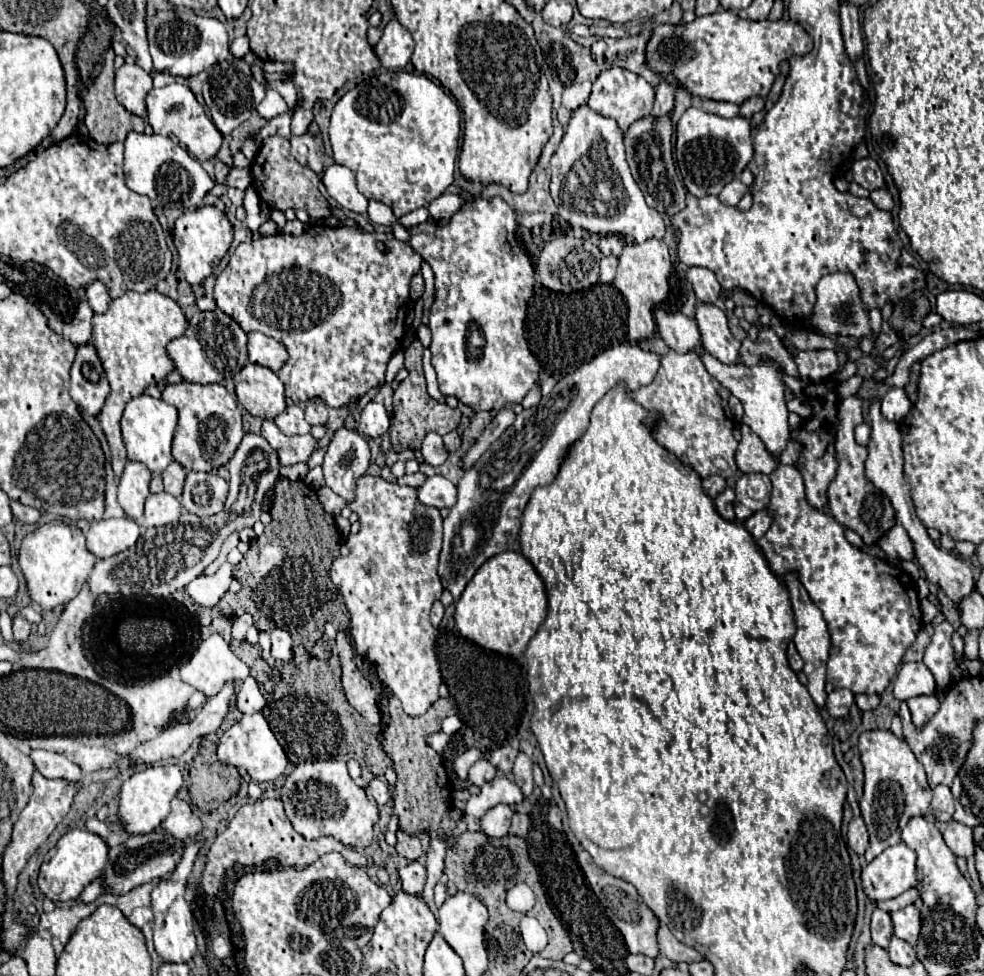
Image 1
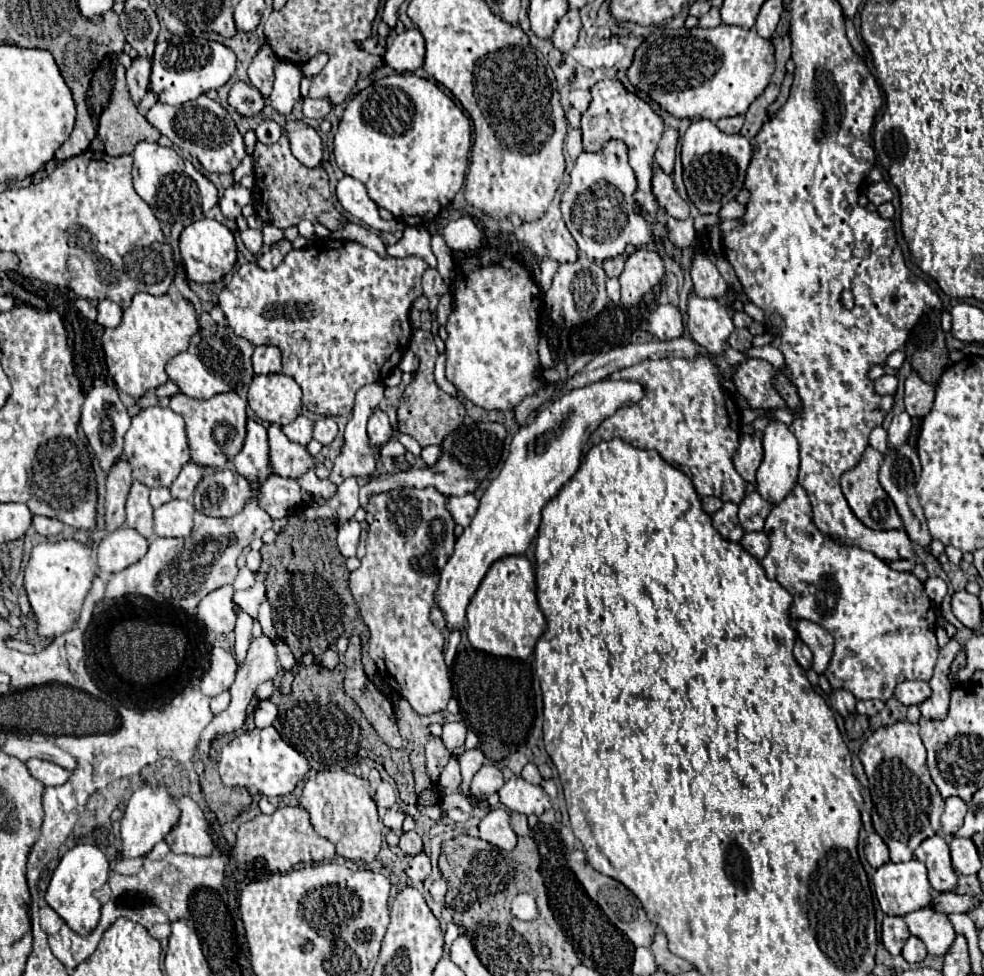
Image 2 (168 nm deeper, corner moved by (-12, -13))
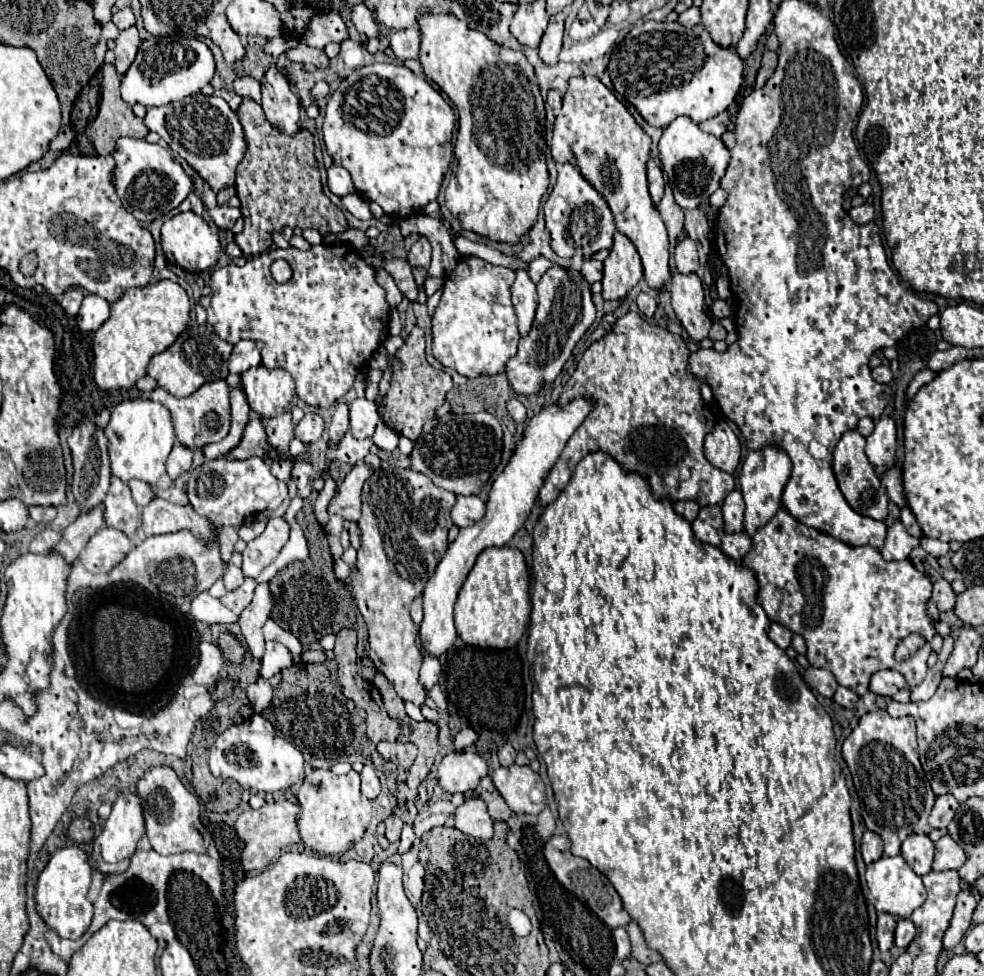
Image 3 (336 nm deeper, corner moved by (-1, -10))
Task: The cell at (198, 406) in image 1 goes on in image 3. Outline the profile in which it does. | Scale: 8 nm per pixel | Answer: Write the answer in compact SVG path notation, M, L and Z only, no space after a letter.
M216 380L216 382L210 382L210 384L202 384L202 388L198 388L198 392L194 392L186 398L176 398L162 388L154 388L150 398L154 402L160 402L162 406L166 406L170 410L174 434L176 434L180 444L184 444L188 448L202 448L204 444L220 442L230 430L228 392L230 392L230 386L226 384L226 380Z

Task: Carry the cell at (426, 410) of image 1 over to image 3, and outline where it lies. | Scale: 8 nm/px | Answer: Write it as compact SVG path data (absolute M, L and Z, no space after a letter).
M414 326L412 332L408 334L404 346L394 354L394 358L386 358L384 346L378 348L378 352L374 352L374 356L368 360L368 364L372 368L378 370L386 370L390 364L392 370L392 378L390 378L390 388L382 398L382 408L380 414L384 418L384 422L398 434L416 440L422 432L422 426L426 420L432 420L436 416L436 410L442 406L446 392L452 388L452 378L450 374L446 374L444 370L436 370L426 362L424 356L424 332L420 326Z

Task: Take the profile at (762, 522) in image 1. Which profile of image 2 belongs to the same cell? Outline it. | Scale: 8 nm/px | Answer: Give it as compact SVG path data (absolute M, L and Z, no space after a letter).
M759 531L759 533L745 533L743 539L741 539L741 545L745 551L749 551L753 557L757 559L763 559L769 551L769 539L765 539L765 533Z

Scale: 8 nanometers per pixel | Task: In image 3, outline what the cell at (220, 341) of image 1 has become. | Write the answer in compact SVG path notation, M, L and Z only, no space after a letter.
M192 324L176 338L176 342L168 350L156 354L150 360L146 372L148 372L148 376L152 376L158 382L160 388L170 392L172 396L190 396L202 384L228 376L230 352L232 352L232 344L220 340L212 328Z

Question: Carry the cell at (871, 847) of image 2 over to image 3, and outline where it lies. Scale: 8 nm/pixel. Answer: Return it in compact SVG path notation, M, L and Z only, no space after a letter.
M864 832L860 850L862 850L862 858L864 858L866 864L878 860L882 856L882 850L884 850L882 848L882 838L878 834L874 834L874 832Z

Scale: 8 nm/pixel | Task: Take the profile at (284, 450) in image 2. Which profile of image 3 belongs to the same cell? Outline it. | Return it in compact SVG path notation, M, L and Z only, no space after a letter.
M254 418L254 420L248 420L238 448L232 448L226 456L228 458L238 458L238 460L252 458L252 456L262 458L264 456L264 446L266 446L264 426L262 426L262 422L258 418Z

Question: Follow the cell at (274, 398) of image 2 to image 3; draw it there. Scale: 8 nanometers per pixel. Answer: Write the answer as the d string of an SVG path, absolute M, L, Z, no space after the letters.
M264 364L242 374L242 388L250 408L266 418L288 412L296 394L290 372L284 368L266 368Z

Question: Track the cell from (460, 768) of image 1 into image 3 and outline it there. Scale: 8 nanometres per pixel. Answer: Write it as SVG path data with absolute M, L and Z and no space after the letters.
M462 726L456 734L456 740L454 740L454 746L456 746L456 752L464 752L466 748L470 748L474 742L476 742L476 732L470 728L470 726Z

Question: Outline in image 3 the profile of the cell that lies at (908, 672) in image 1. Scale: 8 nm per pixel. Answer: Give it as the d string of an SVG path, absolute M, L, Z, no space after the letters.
M894 670L874 672L874 676L870 678L870 690L880 696L894 696L902 688L908 688L908 684L906 684L904 676Z

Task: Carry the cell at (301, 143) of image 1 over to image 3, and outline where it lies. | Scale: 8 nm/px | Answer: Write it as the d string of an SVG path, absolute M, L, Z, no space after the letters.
M272 64L262 76L262 110L270 124L286 134L294 134L300 128L300 104L298 96L292 92L290 82L280 74L276 64Z

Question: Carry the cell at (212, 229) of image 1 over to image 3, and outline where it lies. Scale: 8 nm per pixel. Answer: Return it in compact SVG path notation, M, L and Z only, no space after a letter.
M180 212L164 222L162 226L162 250L172 252L174 262L188 270L188 272L202 272L208 268L214 268L220 254L220 240L218 234L212 232L212 228L204 222L202 216L194 212Z

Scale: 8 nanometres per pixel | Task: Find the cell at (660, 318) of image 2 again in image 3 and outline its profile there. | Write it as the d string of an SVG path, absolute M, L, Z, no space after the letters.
M640 292L640 294L638 294L636 304L638 304L640 312L642 312L646 318L650 318L650 316L654 314L654 310L656 310L656 298L650 296L650 294L646 294L646 292Z

